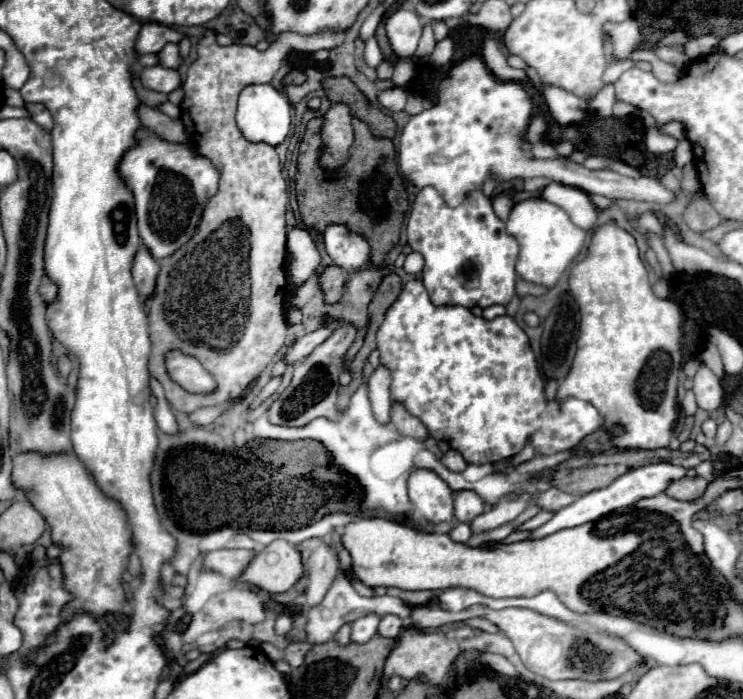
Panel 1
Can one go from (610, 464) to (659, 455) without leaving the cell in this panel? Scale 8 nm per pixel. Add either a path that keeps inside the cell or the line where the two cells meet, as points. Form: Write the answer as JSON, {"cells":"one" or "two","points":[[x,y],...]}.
{"cells":"one","points":[[628,459]]}

